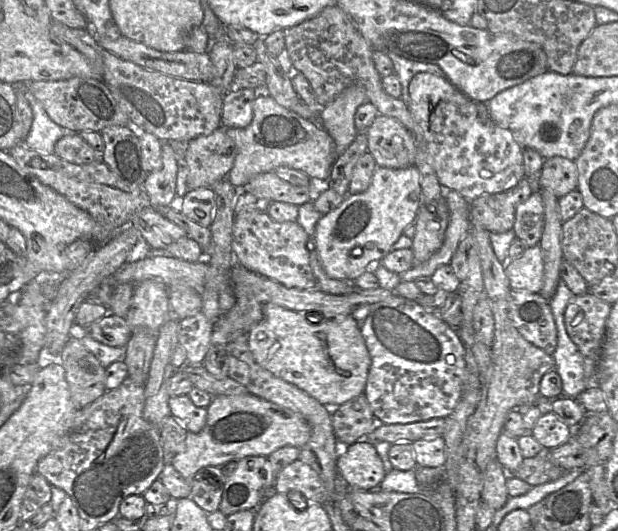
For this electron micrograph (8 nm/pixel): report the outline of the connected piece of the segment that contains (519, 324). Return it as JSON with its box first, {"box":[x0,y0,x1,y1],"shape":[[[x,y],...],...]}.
{"box":[510,289,558,355],"shape":[[[512,289],[510,318],[527,341],[553,355],[558,342],[557,328],[550,302],[540,293]]]}

